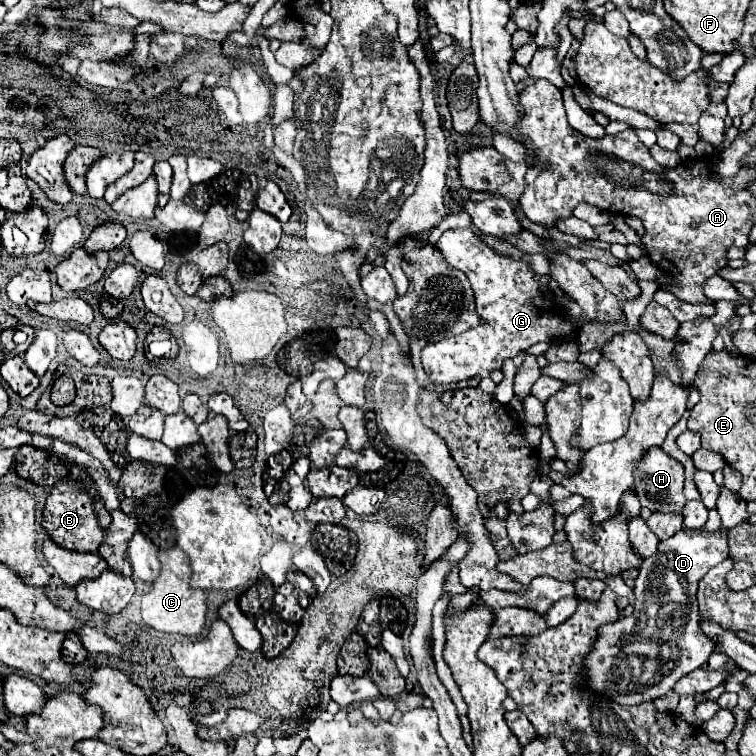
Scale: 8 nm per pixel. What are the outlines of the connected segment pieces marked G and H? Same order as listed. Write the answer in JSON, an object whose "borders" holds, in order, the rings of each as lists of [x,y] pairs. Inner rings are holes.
{"borders":[[[[456,228],[446,231],[438,239],[436,247],[454,269],[466,273],[474,289],[476,311],[478,315],[482,315],[484,325],[468,329],[450,339],[430,343],[422,349],[422,365],[434,383],[452,385],[478,375],[480,389],[494,393],[496,383],[488,377],[492,369],[502,367],[508,357],[514,357],[516,353],[528,349],[538,341],[550,343],[580,327],[570,317],[562,317],[562,311],[558,311],[552,301],[542,299],[542,295],[538,293],[538,283],[534,281],[534,271],[530,271],[526,263],[494,253],[471,229]]],[[[660,447],[648,449],[634,469],[634,485],[642,507],[650,511],[680,511],[686,503],[682,493],[684,467]]]]}

